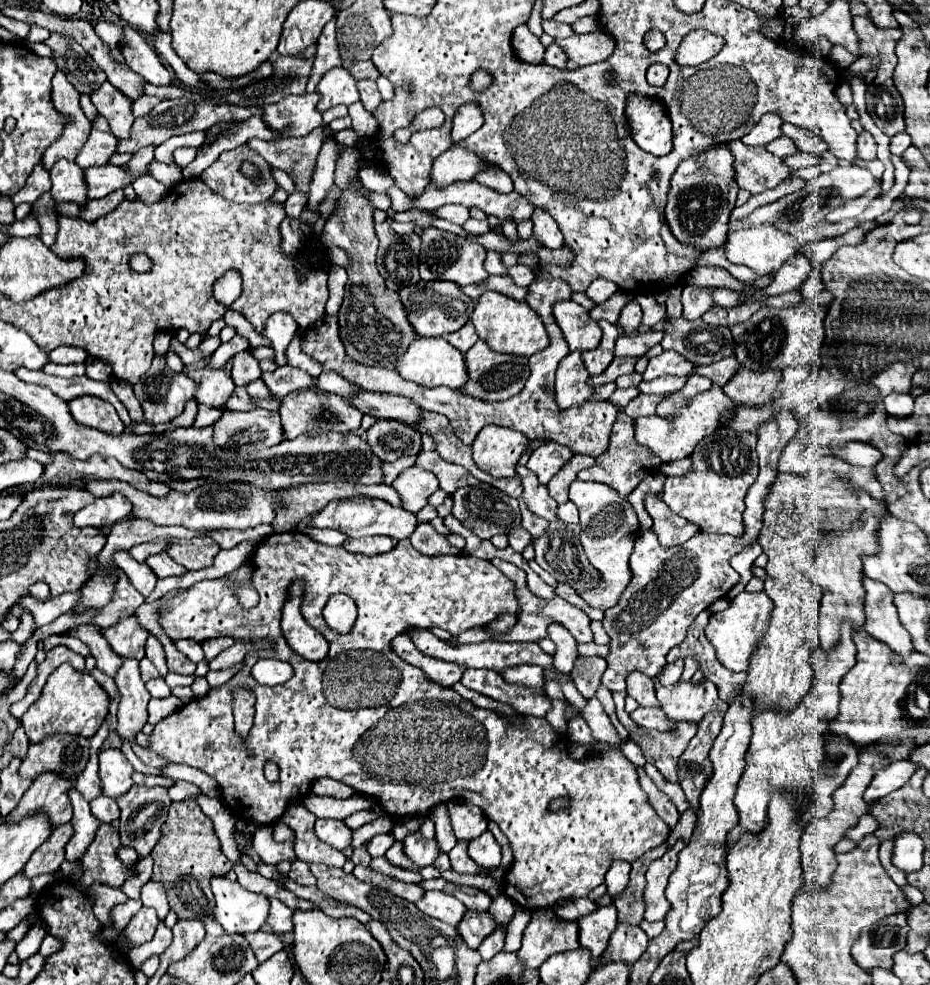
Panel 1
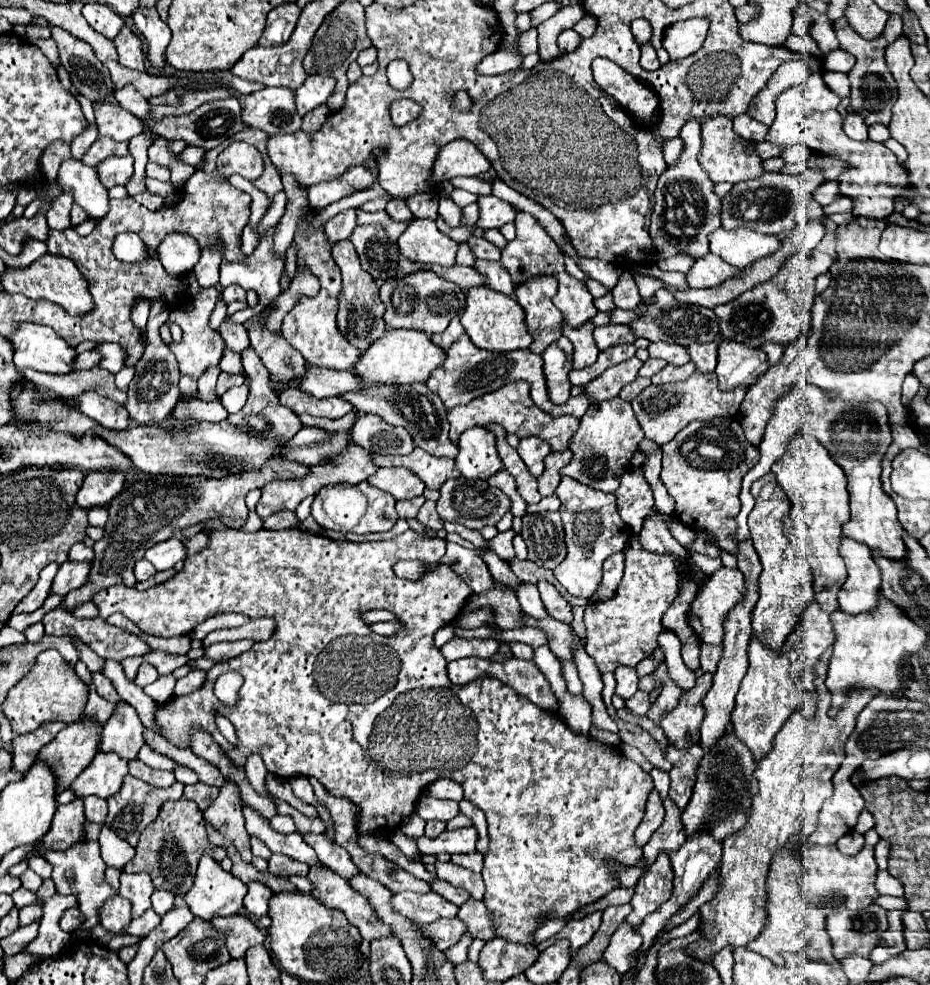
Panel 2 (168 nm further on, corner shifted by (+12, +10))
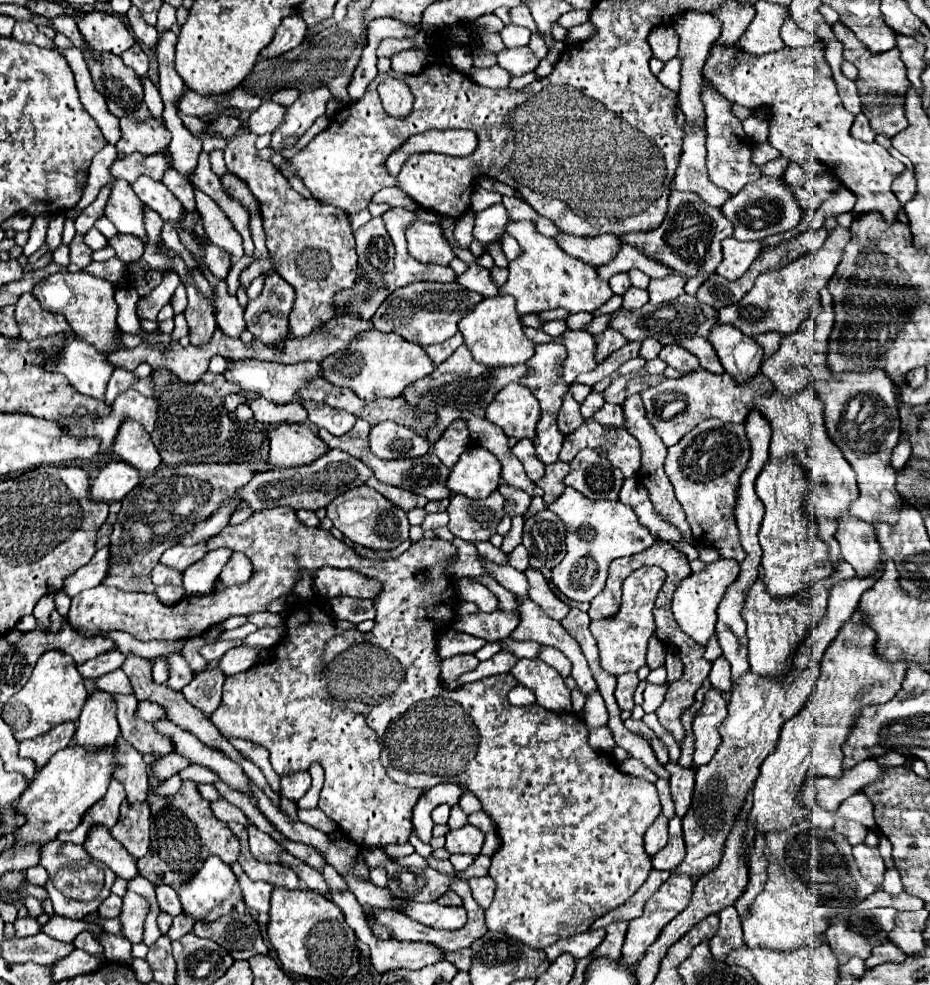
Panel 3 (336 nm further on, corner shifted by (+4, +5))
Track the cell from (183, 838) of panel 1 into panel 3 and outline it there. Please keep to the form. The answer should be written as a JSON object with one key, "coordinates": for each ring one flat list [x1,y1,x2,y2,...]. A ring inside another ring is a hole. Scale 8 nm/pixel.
{"coordinates":[[183,782,181,790,171,798,161,798,149,792,147,796,153,812,151,824,151,848,149,852,137,860,137,870,151,884,167,884,179,890,185,882,189,882,205,860,211,854,217,854,225,864,235,864,239,856,239,840,229,832,229,828,219,822,205,798,201,798,197,784]]}

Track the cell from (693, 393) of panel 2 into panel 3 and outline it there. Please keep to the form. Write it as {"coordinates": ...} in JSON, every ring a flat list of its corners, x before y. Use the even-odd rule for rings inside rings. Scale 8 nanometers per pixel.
{"coordinates":[[697,370,689,376,665,380,663,384,641,392,641,400,645,404,647,420,653,424,655,432,667,446,677,444,691,428,707,418,719,418,725,422,743,422,751,410,755,410,755,396,769,396,775,384,759,374,747,384,735,384,729,374,713,374,707,370]]}

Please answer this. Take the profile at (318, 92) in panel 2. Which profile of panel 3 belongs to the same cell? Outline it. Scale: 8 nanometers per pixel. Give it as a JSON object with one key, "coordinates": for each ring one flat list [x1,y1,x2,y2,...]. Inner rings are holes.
{"coordinates":[[315,88,309,92,303,92,289,108,285,114,285,122,281,124,281,128,277,128,277,132,273,134,271,140,271,148,273,150,281,150,281,140,285,136,303,136,313,122,325,114,325,106,331,100,331,92,329,88]]}

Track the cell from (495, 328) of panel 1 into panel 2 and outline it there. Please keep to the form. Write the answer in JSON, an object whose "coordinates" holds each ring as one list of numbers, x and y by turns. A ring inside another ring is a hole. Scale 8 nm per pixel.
{"coordinates":[[473,287,467,293,467,309,461,317,461,325,465,327,465,333,477,345,479,349,487,351,497,351,497,353,507,353,507,351,517,351,517,349,527,349,533,341,525,327,525,313,521,305,503,293,493,293,487,287]]}

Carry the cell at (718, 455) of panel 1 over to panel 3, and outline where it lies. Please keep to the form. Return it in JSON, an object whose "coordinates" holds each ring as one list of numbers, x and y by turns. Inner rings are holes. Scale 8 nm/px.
{"coordinates":[[717,418,697,424,681,442,669,448,665,458,665,474,669,476,675,496,687,514,693,538,701,546,713,546,723,558,733,558,737,562,743,562,747,554,741,548,733,508,737,504,739,478,745,472,749,458,751,446,745,424,725,424]]}

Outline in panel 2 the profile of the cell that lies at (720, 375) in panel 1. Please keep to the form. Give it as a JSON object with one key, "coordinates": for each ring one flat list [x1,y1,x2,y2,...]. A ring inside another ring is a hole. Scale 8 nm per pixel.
{"coordinates":[[691,343,687,347,691,361,695,361,697,371,709,373,715,371,717,365,717,343]]}

